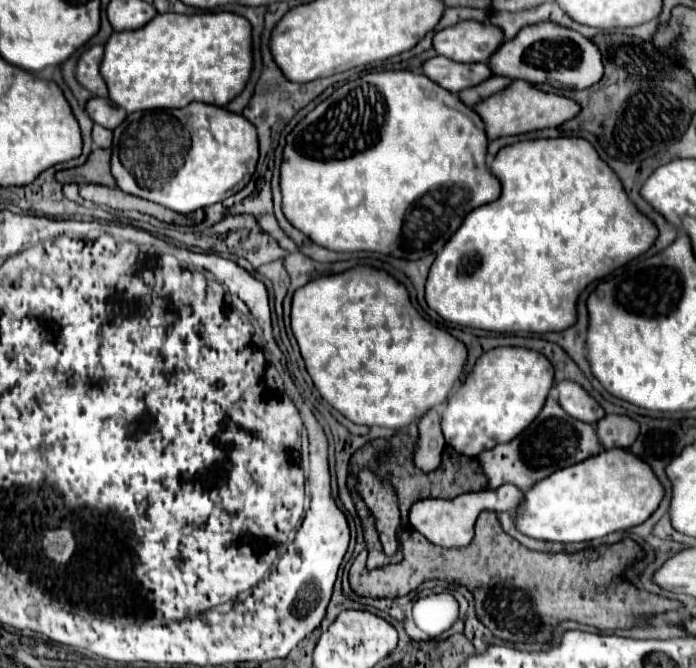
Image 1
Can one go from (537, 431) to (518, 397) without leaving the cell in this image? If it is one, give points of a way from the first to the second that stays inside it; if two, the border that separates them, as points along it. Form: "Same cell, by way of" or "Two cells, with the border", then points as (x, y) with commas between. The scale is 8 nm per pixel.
Two cells, with the border (500, 445), (512, 441), (537, 418), (537, 415), (539, 415), (544, 407), (550, 390), (553, 389)

